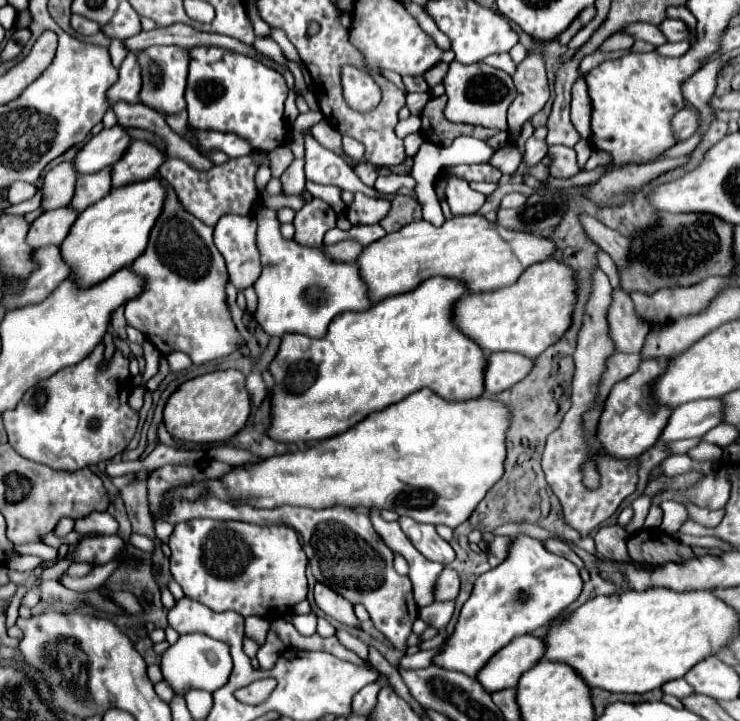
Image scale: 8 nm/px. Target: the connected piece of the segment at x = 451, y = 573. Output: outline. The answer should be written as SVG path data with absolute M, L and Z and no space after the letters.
M446 567L440 575L440 581L438 581L438 589L436 589L436 599L438 601L446 601L446 599L456 599L458 595L458 589L460 589L460 579L458 579L458 573L450 567Z

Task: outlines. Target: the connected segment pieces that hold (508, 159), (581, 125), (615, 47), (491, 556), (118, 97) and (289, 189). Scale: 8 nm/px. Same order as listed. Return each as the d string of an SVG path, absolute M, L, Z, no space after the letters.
M506 145L494 153L494 157L490 159L490 165L498 167L504 175L512 175L518 171L520 161L522 161L522 155L516 149L516 145Z
M578 79L572 87L572 125L584 139L592 139L592 105L584 79Z
M618 33L618 35L608 37L608 39L604 41L604 45L598 47L598 51L622 51L622 49L630 49L632 43L634 43L632 37Z
M496 537L492 543L490 543L490 549L488 549L488 561L492 567L498 567L506 557L508 557L508 551L510 551L510 545L512 545L512 537Z
M128 53L128 57L120 65L118 81L108 89L108 103L110 107L118 101L126 103L138 103L138 91L140 91L140 67L136 63L136 55Z
M294 159L292 165L282 173L280 177L282 181L282 193L284 195L296 195L304 191L304 161L302 159Z

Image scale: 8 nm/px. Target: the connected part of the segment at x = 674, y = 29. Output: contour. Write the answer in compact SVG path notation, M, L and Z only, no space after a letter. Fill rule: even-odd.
M664 19L660 23L660 31L664 33L666 41L670 43L676 43L676 41L690 41L692 39L692 33L688 29L688 25L680 19Z

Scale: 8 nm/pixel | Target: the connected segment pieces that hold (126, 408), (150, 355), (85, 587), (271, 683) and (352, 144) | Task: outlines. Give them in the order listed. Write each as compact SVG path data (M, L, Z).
M104 343L74 367L66 367L36 383L26 391L14 411L2 415L10 445L16 453L52 469L76 471L108 461L126 449L138 425L138 411L128 405L128 395L132 391L128 359L116 349L110 367L100 371L98 363L102 355Z
M147 339L144 341L143 345L143 356L146 361L145 370L139 373L133 382L135 386L142 386L147 383L147 381L152 378L158 372L159 361L161 353L156 349L156 347Z
M112 561L106 565L94 567L93 570L84 577L60 577L58 581L66 588L77 592L95 590L105 584L118 566L118 561Z
M265 678L251 683L235 692L236 698L258 698L266 700L275 689L277 682L273 678Z
M342 137L342 149L346 155L350 155L356 161L360 161L364 155L364 145L352 137Z

